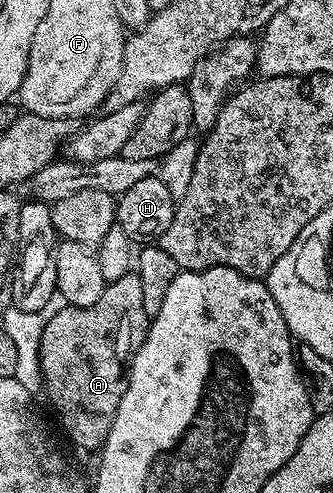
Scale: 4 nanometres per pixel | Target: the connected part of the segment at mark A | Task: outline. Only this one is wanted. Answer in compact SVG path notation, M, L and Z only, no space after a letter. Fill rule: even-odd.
M130 270L123 277L108 283L97 302L88 308L63 308L47 320L39 343L39 375L42 387L55 407L61 423L67 427L71 440L79 448L102 449L113 418L117 418L117 406L127 389L127 376L131 372L131 359L147 337L149 318L145 314L145 294L141 290L138 271Z

